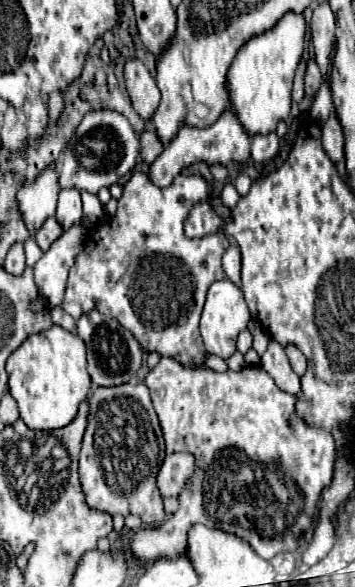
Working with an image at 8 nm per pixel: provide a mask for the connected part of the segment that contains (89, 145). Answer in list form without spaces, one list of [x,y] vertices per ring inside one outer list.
[[[110,109],[90,111],[68,141],[68,151],[60,167],[60,187],[74,187],[80,191],[98,193],[100,187],[108,187],[116,183],[122,175],[132,171],[138,157],[140,139],[126,117]]]

